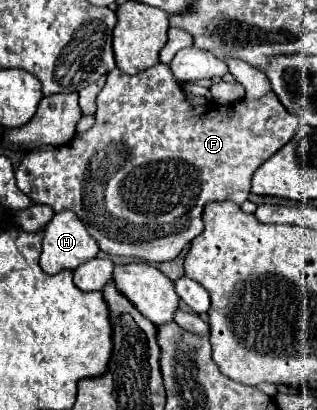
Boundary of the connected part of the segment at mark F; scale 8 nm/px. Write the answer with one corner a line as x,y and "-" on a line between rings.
156,64
154,68
148,68
144,72
138,72
134,76
126,76
118,68
112,70
106,76
104,88
96,96
96,106
98,106
98,110
96,110
96,124
88,132
78,134
74,140
70,140
68,144
62,144
62,146
58,146
54,150
32,150
20,162
20,166
16,168
16,184
36,204
48,204
48,206
54,208
54,212
60,212
64,208
74,210
78,214
78,218
84,222
84,226
88,228
88,232
98,240
100,250
104,250
106,254
112,254
112,256
140,256
140,258
150,260
150,262
168,262
168,260
174,260
182,252
182,248
186,244
190,244
202,232
202,208
208,202
232,200
236,204
242,204
250,196
254,172
268,158
272,158
292,138
292,134
300,126
300,120
282,106
282,102
276,98
274,92
268,92
260,100
238,104
234,116
228,116
228,110
230,110
228,106
218,106
218,104
192,106
188,100
184,100
182,88
180,88
180,84
176,84
176,80
172,78
172,72
168,70
166,64

